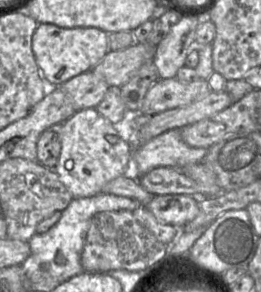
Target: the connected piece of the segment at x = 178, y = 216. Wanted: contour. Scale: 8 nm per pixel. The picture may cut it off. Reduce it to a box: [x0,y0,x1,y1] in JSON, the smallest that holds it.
[143,195,199,227]

